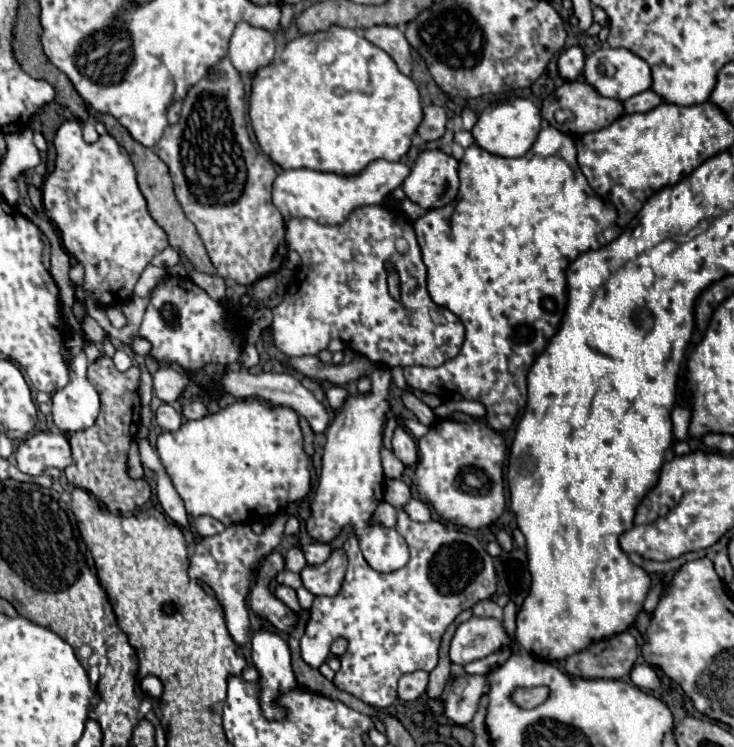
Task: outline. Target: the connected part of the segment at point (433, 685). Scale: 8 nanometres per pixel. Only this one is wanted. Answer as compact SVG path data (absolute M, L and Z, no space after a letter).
M466 609L464 613L460 613L460 615L456 617L456 621L446 629L446 633L444 633L444 637L442 637L440 661L438 661L436 669L430 673L430 683L428 683L428 689L426 689L426 695L428 695L430 699L440 699L440 695L442 695L444 683L446 683L446 679L450 677L450 665L452 665L452 663L450 663L450 657L448 657L448 647L450 647L452 635L454 635L456 627L458 627L460 623L468 621L470 617L472 617L472 611L470 611L470 609Z

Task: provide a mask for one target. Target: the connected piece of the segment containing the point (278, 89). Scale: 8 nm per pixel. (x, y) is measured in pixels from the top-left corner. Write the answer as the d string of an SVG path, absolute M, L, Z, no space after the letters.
M346 27L306 33L292 39L274 63L258 69L252 79L248 117L260 149L282 169L316 169L342 175L360 173L376 159L400 161L410 149L410 137L422 121L420 93L414 81L402 75L392 57Z

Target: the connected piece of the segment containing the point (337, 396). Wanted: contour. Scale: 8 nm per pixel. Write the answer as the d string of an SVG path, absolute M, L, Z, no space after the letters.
M330 387L330 389L326 391L328 405L330 405L334 411L342 409L342 407L344 407L344 401L346 401L348 397L350 397L350 393L348 393L346 389L342 389L342 387Z

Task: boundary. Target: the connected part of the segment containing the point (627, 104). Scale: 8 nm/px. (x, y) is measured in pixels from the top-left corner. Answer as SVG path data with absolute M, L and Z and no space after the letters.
M644 91L644 93L638 93L634 97L630 97L628 101L624 101L624 111L626 113L646 113L650 109L654 109L656 105L660 105L662 99L654 93L654 91Z

